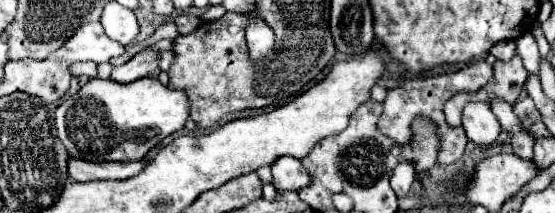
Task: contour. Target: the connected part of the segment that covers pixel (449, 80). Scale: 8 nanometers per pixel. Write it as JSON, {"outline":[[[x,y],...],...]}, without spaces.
{"outline":[[[476,60],[476,62],[470,62],[468,66],[464,66],[462,70],[456,70],[456,72],[446,72],[446,74],[430,76],[430,78],[408,80],[404,84],[388,90],[388,96],[386,96],[386,102],[384,102],[384,112],[382,112],[382,118],[378,122],[378,128],[388,138],[396,140],[396,144],[408,144],[410,136],[412,136],[412,122],[414,122],[414,118],[416,116],[430,118],[436,124],[438,138],[440,138],[440,150],[438,150],[436,164],[442,164],[442,166],[452,164],[452,162],[456,162],[462,156],[464,146],[466,146],[468,140],[450,140],[450,132],[452,130],[444,122],[444,112],[442,112],[444,102],[450,100],[450,96],[454,96],[456,92],[476,92],[478,88],[488,84],[490,76],[492,76],[492,66],[486,64],[484,60]]]}

